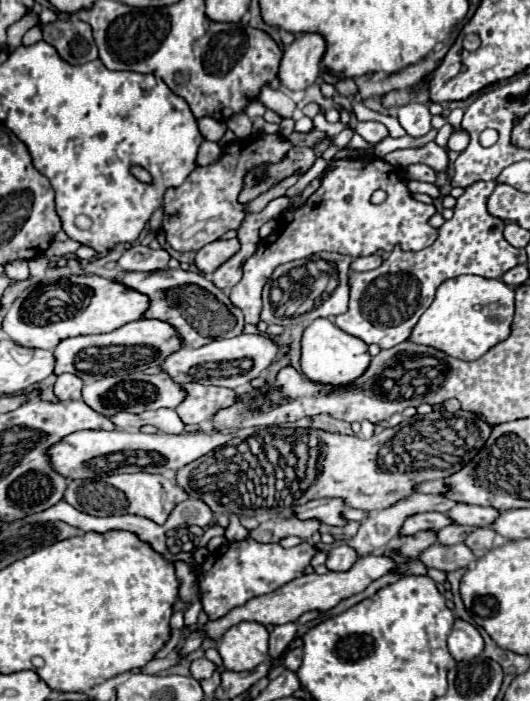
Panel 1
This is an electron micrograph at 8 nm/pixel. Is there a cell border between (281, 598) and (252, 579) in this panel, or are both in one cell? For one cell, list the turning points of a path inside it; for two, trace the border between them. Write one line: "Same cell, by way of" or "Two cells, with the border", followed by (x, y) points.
Two cells, with the border (242, 606), (250, 601), (250, 599), (272, 593), (272, 591), (279, 589), (282, 585), (286, 585), (292, 579), (299, 577)

